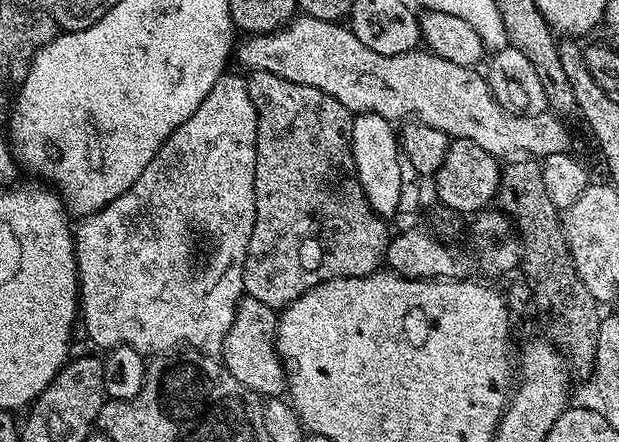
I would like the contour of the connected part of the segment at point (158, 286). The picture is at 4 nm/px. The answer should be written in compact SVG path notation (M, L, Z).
M223 73L216 80L212 92L204 96L204 104L180 124L180 128L168 136L168 140L156 152L156 156L140 172L136 184L128 188L116 200L112 200L104 208L79 221L76 226L76 253L78 255L78 271L80 273L80 292L82 295L81 315L86 318L86 330L90 338L98 346L113 348L115 346L131 346L144 356L162 356L175 348L193 348L211 356L217 355L222 348L222 341L232 328L236 308L244 297L242 277L246 271L246 253L254 227L256 216L256 144L258 143L258 113L252 104L252 96L248 96L248 84L243 75Z

